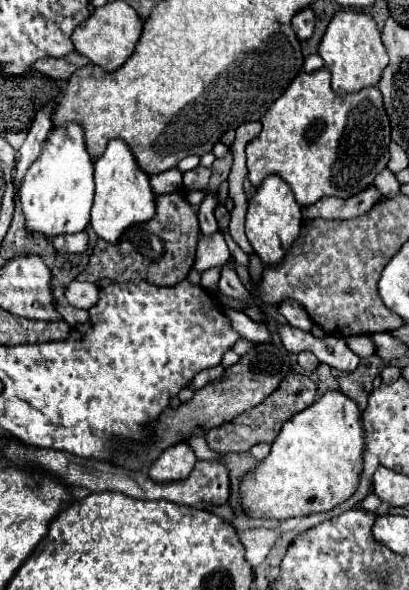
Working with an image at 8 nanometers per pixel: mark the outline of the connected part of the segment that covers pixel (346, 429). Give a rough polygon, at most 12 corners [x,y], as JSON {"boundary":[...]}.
{"boundary":[[327,390],[243,478],[277,520],[329,512],[363,472],[359,406]]}

